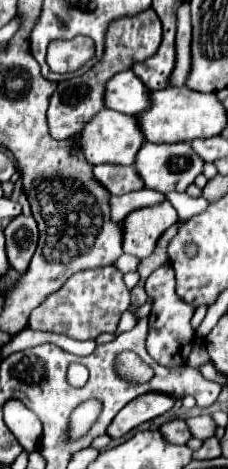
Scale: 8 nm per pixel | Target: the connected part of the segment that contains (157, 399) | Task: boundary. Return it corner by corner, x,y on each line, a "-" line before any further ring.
144,394
138,396
136,400
132,400
128,406
124,406
116,418
112,420
112,424
108,426
106,434
110,438
120,438
126,432
130,432
132,428
168,412
174,406
174,400
166,394

